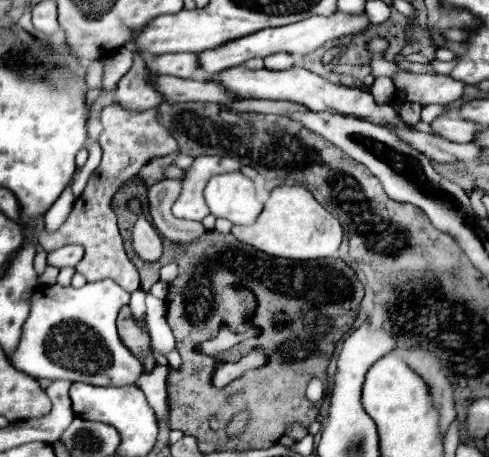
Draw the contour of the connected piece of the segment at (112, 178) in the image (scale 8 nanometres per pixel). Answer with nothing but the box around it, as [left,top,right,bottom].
[38,104,178,278]

